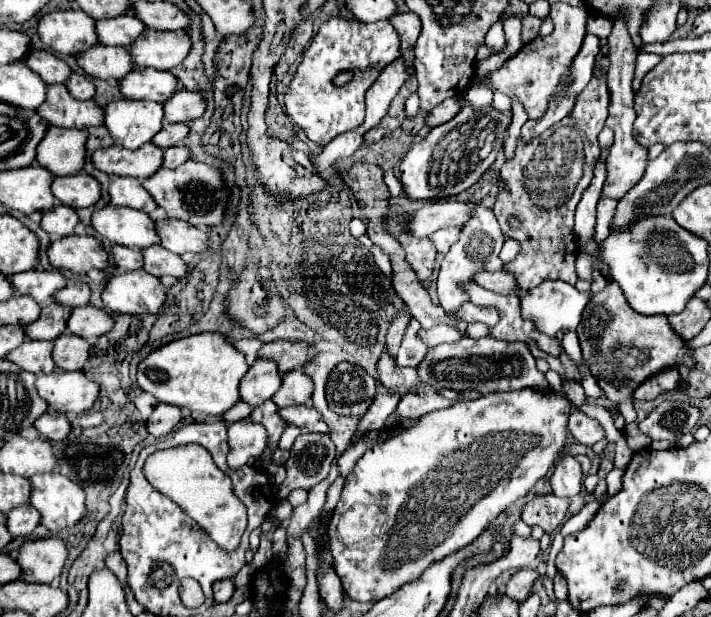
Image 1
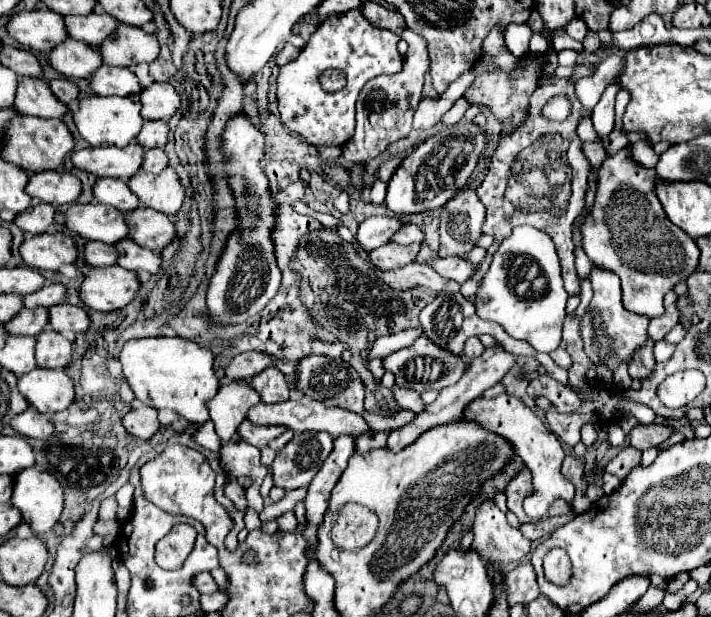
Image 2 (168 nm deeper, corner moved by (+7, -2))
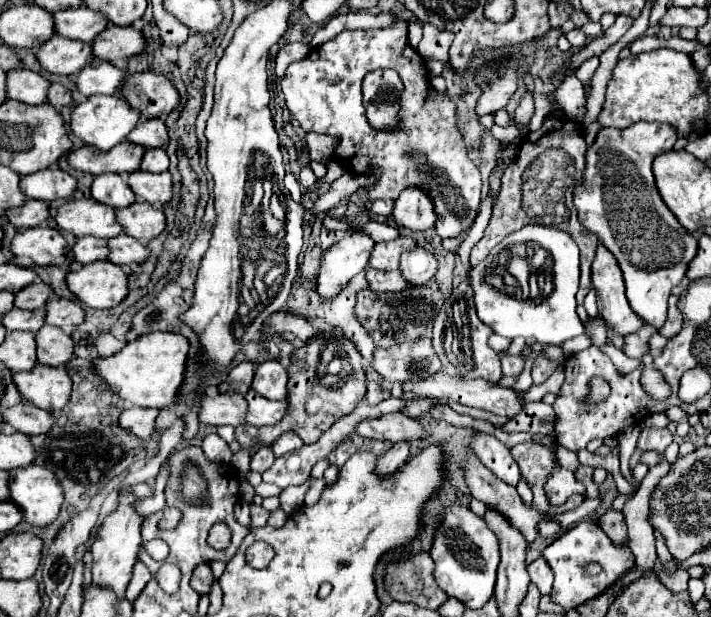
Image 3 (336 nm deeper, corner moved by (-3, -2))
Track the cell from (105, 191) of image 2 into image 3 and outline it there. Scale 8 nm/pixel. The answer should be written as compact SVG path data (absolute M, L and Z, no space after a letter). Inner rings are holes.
M98 175L92 183L92 197L96 201L102 201L102 203L108 203L116 209L124 209L128 207L130 203L136 201L136 195L134 191L130 189L130 185L126 183L124 177L120 175Z

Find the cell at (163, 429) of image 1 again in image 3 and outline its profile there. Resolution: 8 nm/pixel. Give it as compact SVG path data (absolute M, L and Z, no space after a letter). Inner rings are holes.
M128 407L120 415L122 427L130 429L140 439L150 439L156 431L156 417L158 409L142 409L142 407Z

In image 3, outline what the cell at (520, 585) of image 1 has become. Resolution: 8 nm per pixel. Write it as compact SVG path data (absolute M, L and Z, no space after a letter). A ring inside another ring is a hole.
M540 557L540 559L536 559L534 563L528 565L528 575L530 575L530 581L540 589L542 595L550 593L554 575L552 575L552 571L550 571L550 567L548 567L544 557Z

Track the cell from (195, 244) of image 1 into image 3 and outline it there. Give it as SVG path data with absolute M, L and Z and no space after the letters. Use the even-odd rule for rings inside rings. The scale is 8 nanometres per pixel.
M136 201L126 209L116 209L118 221L122 223L126 235L148 243L166 229L166 217L162 209L152 207L146 201Z

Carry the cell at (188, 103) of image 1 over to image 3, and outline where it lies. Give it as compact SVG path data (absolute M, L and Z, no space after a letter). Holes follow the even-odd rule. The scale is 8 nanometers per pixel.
M152 71L132 73L126 91L120 91L120 95L142 111L142 119L164 119L180 103L176 87L164 75L154 75Z

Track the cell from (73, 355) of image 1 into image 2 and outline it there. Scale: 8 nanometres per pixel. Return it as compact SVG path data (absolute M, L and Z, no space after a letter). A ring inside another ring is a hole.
M46 327L36 337L36 363L46 369L64 369L72 357L72 343L60 333Z

